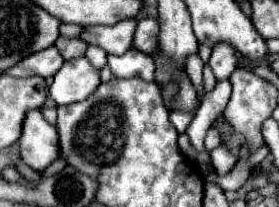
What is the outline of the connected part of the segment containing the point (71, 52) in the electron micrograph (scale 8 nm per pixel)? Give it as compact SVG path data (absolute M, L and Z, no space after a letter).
M58 37L54 47L58 47L60 55L64 57L64 61L70 61L70 59L76 59L76 57L82 57L84 51L86 51L86 43L82 39L68 39L68 37Z

